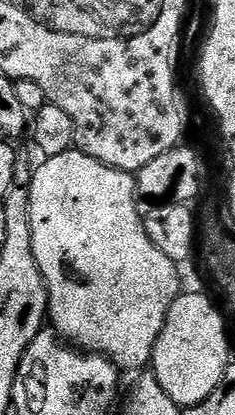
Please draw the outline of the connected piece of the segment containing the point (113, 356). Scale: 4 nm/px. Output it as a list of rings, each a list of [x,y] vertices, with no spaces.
[[[78,148],[40,163],[34,167],[31,176],[29,220],[33,232],[33,256],[37,256],[43,283],[47,286],[50,325],[55,325],[52,326],[54,333],[72,347],[102,354],[120,371],[142,371],[151,361],[169,308],[181,293],[180,267],[149,240],[139,213],[132,175],[101,164]]]

